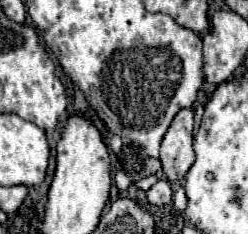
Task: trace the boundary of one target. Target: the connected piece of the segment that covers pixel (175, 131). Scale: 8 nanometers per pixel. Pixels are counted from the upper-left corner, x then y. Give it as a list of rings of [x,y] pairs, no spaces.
[[[193,108],[179,110],[161,142],[161,164],[171,184],[183,182],[189,170],[189,156],[193,154],[193,114]]]

